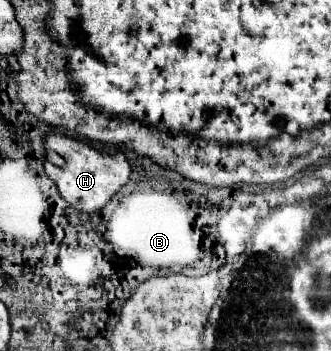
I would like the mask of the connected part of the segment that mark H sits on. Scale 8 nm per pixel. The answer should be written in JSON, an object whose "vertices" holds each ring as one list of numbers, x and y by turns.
{"vertices":[[51,133,45,137,45,145,49,151,55,151,57,155,61,155,65,159,65,167,57,167,53,163,45,163,45,173,55,181,61,197,77,211,83,213,95,213,99,209,105,207,105,203,129,181,129,163,123,157,123,153,115,153,115,155,103,155,99,151,95,151,93,147,75,141,71,137,59,135,59,133]]}

